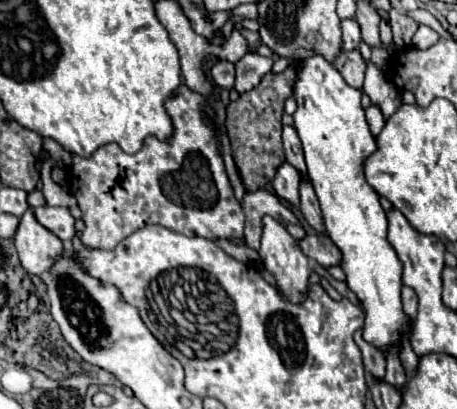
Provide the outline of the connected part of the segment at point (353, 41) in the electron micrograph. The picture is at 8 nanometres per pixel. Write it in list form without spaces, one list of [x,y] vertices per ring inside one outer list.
[[[344,20],[342,22],[342,50],[356,50],[360,44],[360,28],[356,20]]]

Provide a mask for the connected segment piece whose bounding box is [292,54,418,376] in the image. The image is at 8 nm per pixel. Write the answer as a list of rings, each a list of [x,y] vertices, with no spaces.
[[[312,54],[308,58],[300,58],[296,60],[296,78],[294,78],[294,88],[292,88],[292,96],[296,98],[296,112],[294,116],[294,128],[300,136],[302,148],[304,148],[304,158],[306,158],[306,170],[308,170],[308,178],[314,186],[314,192],[318,196],[320,208],[322,208],[322,218],[324,218],[324,226],[326,232],[330,236],[330,240],[334,244],[338,244],[338,248],[342,250],[342,268],[348,276],[348,286],[350,290],[356,292],[356,296],[362,300],[364,312],[366,312],[366,322],[364,322],[364,340],[374,344],[376,348],[384,350],[388,348],[388,344],[392,342],[400,342],[402,350],[400,350],[400,358],[404,362],[404,368],[410,374],[416,372],[418,366],[418,356],[410,346],[410,338],[400,334],[400,328],[406,326],[410,320],[404,316],[402,312],[402,302],[400,302],[400,288],[402,288],[402,262],[398,260],[396,252],[392,250],[392,246],[386,240],[386,212],[380,206],[378,194],[374,192],[374,188],[366,182],[364,178],[364,168],[362,162],[366,156],[370,156],[376,150],[376,140],[368,128],[366,116],[364,116],[364,108],[360,104],[360,90],[352,88],[346,84],[346,80],[342,78],[342,74],[336,70],[336,66],[332,62],[328,62],[324,56],[320,54]]]

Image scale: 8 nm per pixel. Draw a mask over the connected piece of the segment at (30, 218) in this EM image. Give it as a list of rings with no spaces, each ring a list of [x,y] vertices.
[[[32,208],[22,214],[18,230],[14,234],[14,244],[26,272],[36,276],[48,272],[64,250],[62,240],[38,224]]]

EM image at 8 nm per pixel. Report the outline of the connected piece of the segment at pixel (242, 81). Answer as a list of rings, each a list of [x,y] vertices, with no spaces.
[[[248,52],[236,62],[236,92],[248,92],[260,84],[262,76],[272,68],[272,58],[264,58],[260,54]]]

